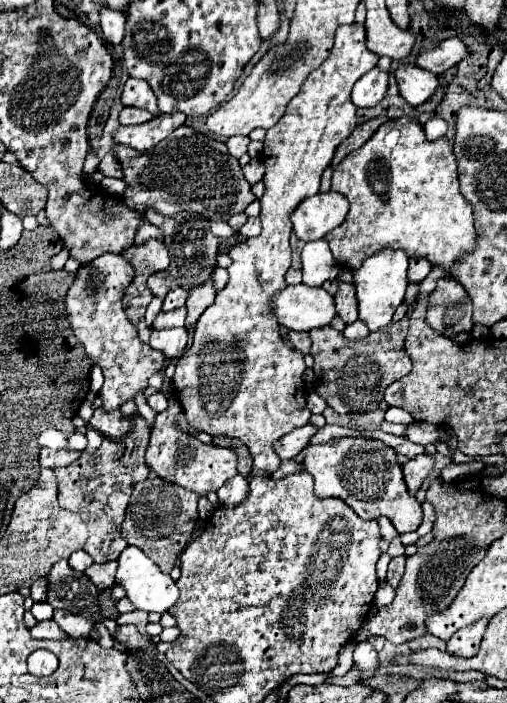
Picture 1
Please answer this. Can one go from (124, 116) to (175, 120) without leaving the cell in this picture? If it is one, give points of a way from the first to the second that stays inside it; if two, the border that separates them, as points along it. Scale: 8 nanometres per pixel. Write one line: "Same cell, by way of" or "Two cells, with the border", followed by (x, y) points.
Two cells, with the border (121, 126), (140, 125), (146, 123), (147, 121), (150, 121), (151, 119), (153, 119), (154, 116)

